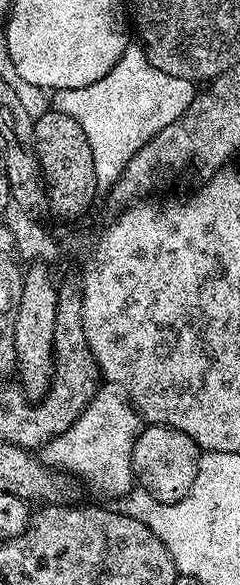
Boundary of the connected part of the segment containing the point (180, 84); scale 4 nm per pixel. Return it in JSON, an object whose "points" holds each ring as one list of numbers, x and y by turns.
{"points":[[131,43,109,75,97,79,97,83,89,87,58,90,54,94,54,108,81,125,81,131,85,131,85,139,89,139,89,147,93,151,97,187,100,191,110,191,133,155,137,155,153,135,185,115,196,92,196,82,157,71,157,67,153,67,144,55,142,44]]}

